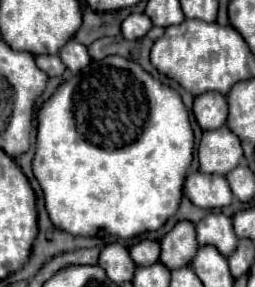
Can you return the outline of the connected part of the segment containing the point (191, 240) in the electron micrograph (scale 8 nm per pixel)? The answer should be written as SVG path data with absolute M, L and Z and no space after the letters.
M179 221L163 239L161 239L161 255L159 261L167 267L167 269L181 269L187 267L197 249L199 243L195 239L195 225L189 221Z

